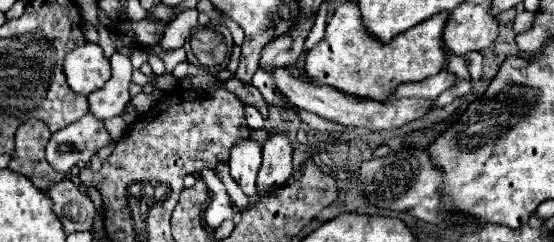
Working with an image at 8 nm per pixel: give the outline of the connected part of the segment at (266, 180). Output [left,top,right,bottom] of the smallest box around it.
[259,133,293,193]

